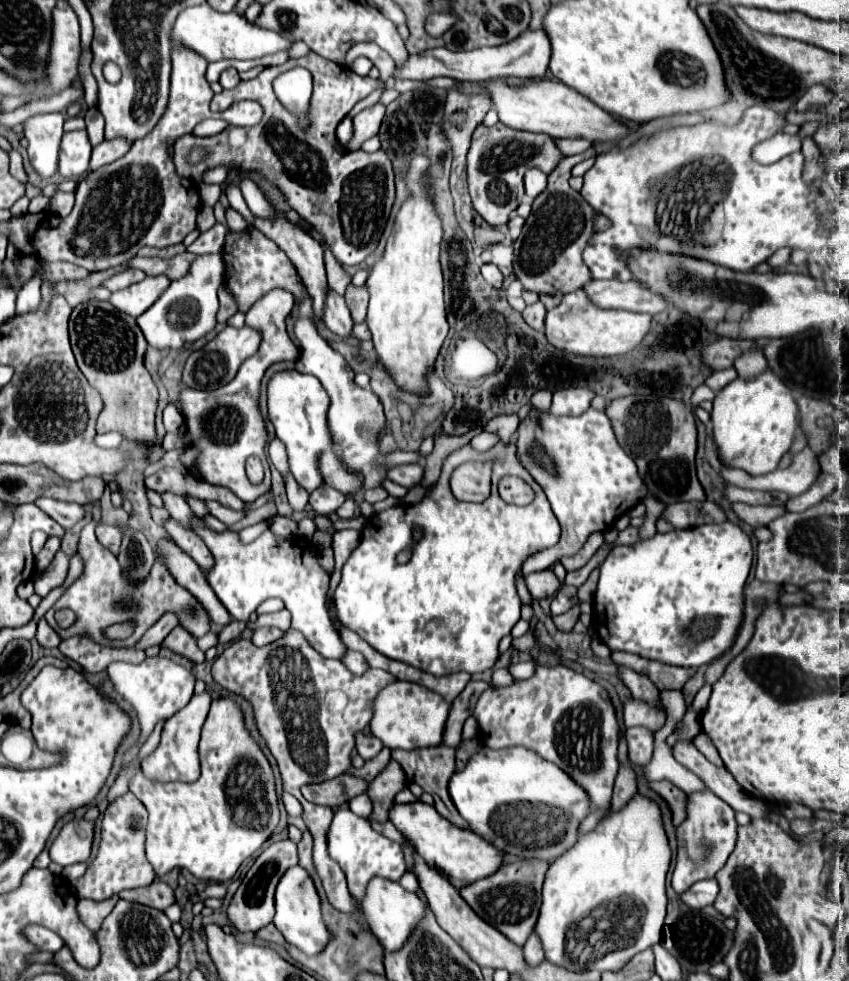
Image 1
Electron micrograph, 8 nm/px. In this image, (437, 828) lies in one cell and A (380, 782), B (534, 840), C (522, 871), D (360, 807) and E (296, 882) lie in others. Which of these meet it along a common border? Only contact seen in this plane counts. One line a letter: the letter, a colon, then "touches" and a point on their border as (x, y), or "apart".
A: touches (388, 811)
B: touches (488, 841)
C: touches (484, 876)
D: apart
E: apart

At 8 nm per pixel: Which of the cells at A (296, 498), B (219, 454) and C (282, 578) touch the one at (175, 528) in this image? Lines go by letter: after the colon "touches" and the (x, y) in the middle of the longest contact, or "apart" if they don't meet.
A: apart
B: apart
C: touches (207, 549)

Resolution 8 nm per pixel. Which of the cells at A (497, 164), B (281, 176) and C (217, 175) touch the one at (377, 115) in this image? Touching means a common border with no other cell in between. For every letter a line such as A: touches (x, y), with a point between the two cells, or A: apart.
A: apart
B: touches (353, 150)
C: apart

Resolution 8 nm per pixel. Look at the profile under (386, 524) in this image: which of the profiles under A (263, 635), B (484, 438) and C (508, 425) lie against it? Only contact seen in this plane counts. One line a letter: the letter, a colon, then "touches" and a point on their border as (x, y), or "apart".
A: apart
B: touches (482, 450)
C: touches (507, 441)

